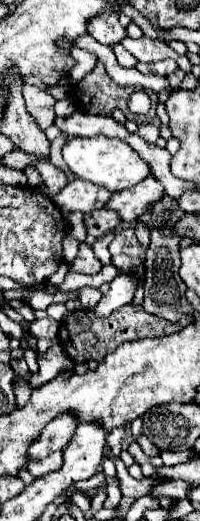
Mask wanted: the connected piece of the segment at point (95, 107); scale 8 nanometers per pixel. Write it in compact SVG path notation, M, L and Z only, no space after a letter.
M98 63L96 69L92 73L88 73L80 83L74 85L72 93L70 93L70 101L74 103L76 109L92 113L92 115L102 115L102 117L110 117L114 109L120 109L126 119L136 121L138 125L142 123L150 123L160 127L160 119L156 117L156 93L148 91L150 99L152 99L152 107L146 115L134 115L128 111L128 99L134 91L138 91L140 87L120 87L118 83L114 83L104 65Z

